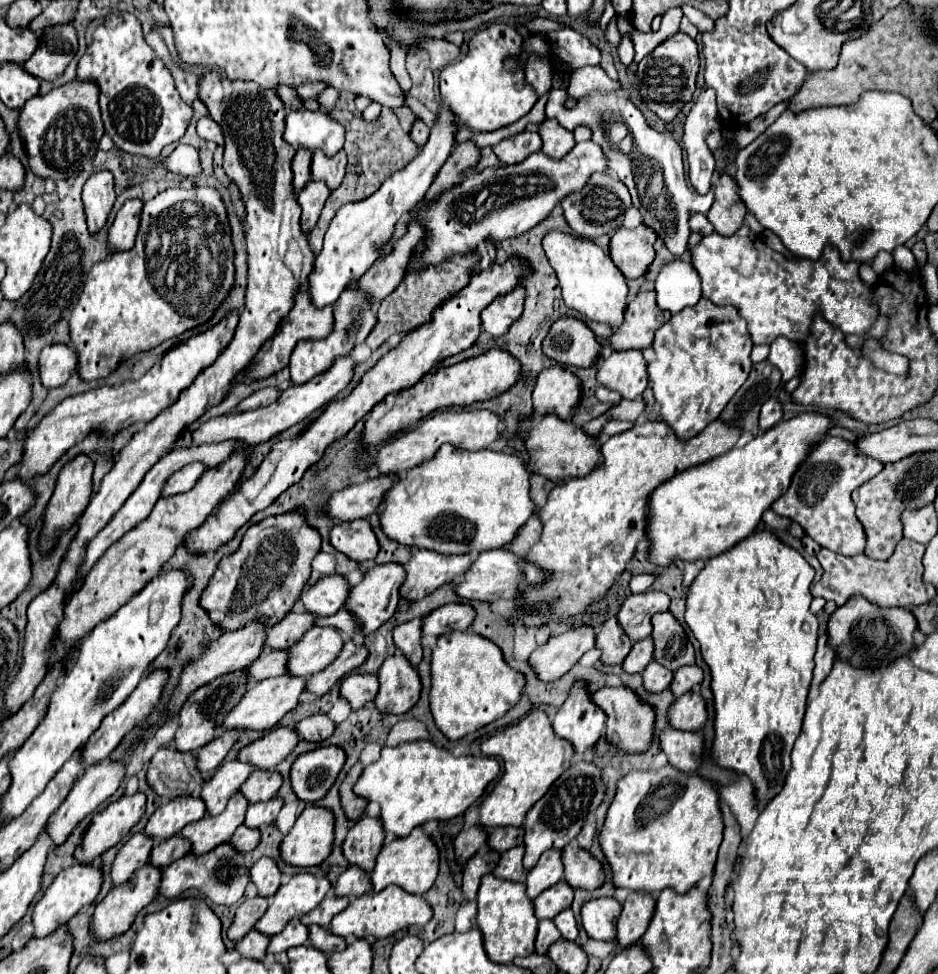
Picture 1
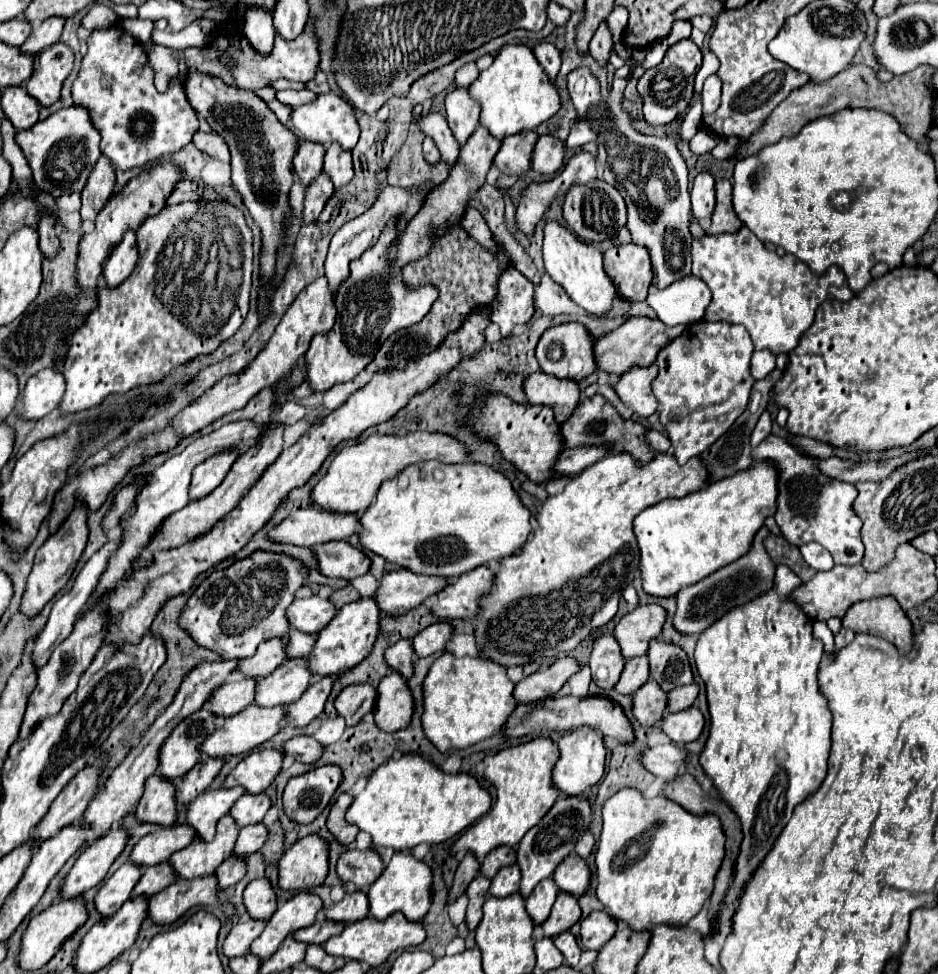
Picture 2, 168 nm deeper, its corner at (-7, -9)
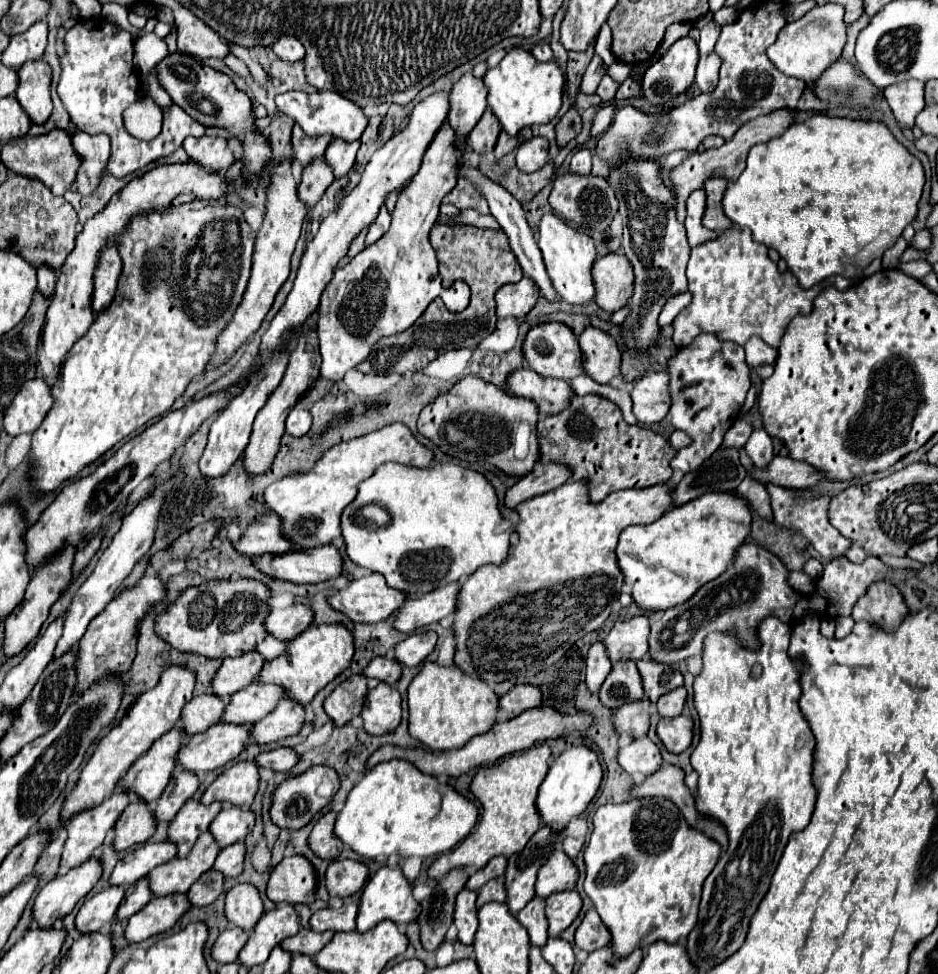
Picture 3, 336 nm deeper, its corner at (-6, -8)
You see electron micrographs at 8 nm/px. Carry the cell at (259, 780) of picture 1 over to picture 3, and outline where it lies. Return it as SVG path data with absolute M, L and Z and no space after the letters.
M228 805L212 821L210 831L214 833L218 845L226 847L228 843L244 841L244 837L254 829L254 823L256 823L256 815L250 809Z

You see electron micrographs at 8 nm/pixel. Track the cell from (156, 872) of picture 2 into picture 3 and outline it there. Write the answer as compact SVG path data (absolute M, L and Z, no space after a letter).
M142 877L134 885L128 887L128 891L126 891L126 895L124 895L124 899L122 899L120 907L118 907L118 919L124 921L130 915L138 913L150 899L152 899L150 881L148 881L148 877Z

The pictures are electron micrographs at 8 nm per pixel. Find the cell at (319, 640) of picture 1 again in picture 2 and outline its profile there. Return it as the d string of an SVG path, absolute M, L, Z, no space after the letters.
M287 660L271 676L257 680L255 702L257 706L287 706L303 694L313 682L311 672L307 670L307 660Z

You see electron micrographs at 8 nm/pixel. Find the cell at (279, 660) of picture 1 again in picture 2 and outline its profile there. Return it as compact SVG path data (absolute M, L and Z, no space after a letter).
M243 678L219 686L215 694L211 694L211 698L207 700L207 706L211 708L211 712L215 712L217 718L227 718L247 708L253 702L253 696L255 696L255 680Z

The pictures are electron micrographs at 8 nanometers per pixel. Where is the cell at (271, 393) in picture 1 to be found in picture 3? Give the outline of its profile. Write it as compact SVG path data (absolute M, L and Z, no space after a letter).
M292 409L288 419L286 419L286 433L294 435L294 437L300 437L304 433L308 433L310 429L310 423L312 423L312 415L310 411L302 411L302 409Z

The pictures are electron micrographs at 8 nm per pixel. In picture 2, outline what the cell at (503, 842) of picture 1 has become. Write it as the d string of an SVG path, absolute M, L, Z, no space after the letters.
M499 846L481 862L479 874L489 876L489 880L491 880L497 874L499 868L511 866L511 864L515 864L515 850L509 848L509 846Z

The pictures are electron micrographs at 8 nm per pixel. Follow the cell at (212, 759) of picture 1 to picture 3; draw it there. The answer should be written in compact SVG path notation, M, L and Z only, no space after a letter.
M176 767L172 779L162 793L162 797L154 805L154 815L158 821L172 821L180 807L198 791L198 775L186 771L184 767Z

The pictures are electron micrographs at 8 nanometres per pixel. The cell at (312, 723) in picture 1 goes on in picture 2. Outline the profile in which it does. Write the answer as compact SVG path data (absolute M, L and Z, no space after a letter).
M295 736L283 744L283 754L291 756L297 762L313 764L321 758L323 746L317 744L313 736Z

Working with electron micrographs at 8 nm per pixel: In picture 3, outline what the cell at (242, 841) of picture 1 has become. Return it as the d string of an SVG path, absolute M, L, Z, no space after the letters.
M210 869L206 871L206 875L202 875L198 879L198 883L194 883L194 887L190 887L190 903L196 905L196 907L202 907L202 905L210 905L212 901L218 899L218 895L222 893L224 889L224 875L216 869Z

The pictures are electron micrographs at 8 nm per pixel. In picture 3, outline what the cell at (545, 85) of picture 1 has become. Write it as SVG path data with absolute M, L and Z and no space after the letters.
M538 43L538 45L534 45L532 55L536 57L536 61L552 61L552 59L554 59L554 53L552 53L552 49L550 49L548 43Z

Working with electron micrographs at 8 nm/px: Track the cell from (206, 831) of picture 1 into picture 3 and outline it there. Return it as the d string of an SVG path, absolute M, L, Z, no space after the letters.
M204 831L188 857L184 859L176 857L148 873L150 889L154 891L156 897L170 893L186 893L202 873L214 867L218 853L220 845L214 841L214 835L210 831Z

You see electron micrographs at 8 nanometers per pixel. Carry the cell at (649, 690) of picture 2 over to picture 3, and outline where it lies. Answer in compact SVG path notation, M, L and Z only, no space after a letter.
M650 699L630 701L614 713L614 725L618 733L630 733L634 739L648 733L650 727Z

